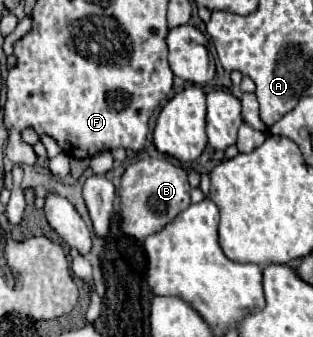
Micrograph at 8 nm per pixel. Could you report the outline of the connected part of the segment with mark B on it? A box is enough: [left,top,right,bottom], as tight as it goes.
[120,157,190,241]

